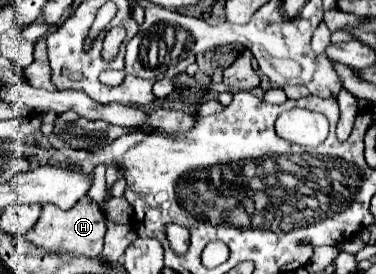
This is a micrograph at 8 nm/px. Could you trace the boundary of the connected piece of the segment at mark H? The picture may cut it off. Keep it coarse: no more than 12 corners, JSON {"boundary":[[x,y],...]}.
{"boundary":[[82,196],[42,206],[24,236],[42,252],[100,256],[104,216]]}

